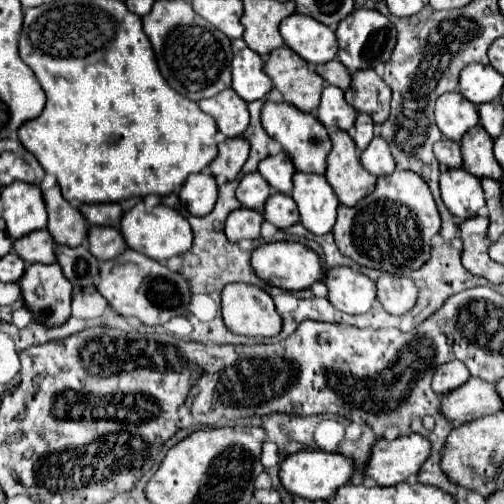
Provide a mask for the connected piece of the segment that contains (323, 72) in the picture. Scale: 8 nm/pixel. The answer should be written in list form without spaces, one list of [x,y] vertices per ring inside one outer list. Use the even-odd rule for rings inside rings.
[[[335,58],[331,60],[329,64],[321,64],[321,66],[315,66],[315,72],[327,82],[327,84],[333,84],[341,90],[347,90],[349,88],[349,82],[351,82],[351,74],[349,70],[343,68],[343,64]]]

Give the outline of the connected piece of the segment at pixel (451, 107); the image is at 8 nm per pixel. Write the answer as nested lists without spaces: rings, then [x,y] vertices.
[[[449,92],[437,98],[435,122],[445,138],[459,142],[469,128],[477,126],[479,114],[477,108],[459,92]]]

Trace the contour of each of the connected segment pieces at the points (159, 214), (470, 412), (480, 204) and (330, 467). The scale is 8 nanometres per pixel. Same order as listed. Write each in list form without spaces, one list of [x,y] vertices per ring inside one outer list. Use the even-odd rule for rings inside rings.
[[[137,202],[131,210],[127,210],[121,218],[121,234],[125,236],[125,242],[131,250],[141,252],[157,262],[165,262],[171,256],[179,256],[191,248],[191,226],[189,222],[173,208],[165,204],[157,204],[151,210],[145,210],[143,202]]]
[[[469,378],[467,384],[447,394],[441,410],[455,424],[465,424],[481,416],[501,412],[503,408],[495,384],[481,378]]]
[[[463,168],[441,172],[441,198],[447,210],[459,220],[473,218],[485,208],[485,196],[479,178],[471,176]]]
[[[309,448],[309,450],[289,454],[281,462],[279,478],[281,478],[281,484],[293,496],[301,496],[301,498],[307,498],[307,500],[329,500],[333,496],[333,492],[337,492],[337,488],[345,486],[345,482],[351,480],[353,472],[355,472],[353,458],[343,456],[343,454],[333,454],[333,452]]]

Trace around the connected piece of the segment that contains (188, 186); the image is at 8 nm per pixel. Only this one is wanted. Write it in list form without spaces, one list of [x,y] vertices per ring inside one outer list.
[[[199,172],[199,174],[189,176],[189,180],[185,180],[185,184],[179,192],[179,200],[193,216],[209,214],[215,200],[217,200],[215,178],[207,172]]]

